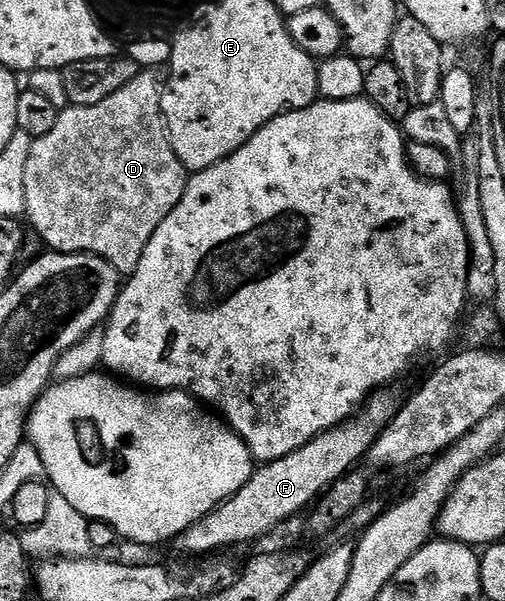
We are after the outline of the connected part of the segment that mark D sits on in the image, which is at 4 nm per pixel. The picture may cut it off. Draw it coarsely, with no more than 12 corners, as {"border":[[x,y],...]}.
{"border":[[163,69],[63,107],[26,159],[49,251],[130,276],[190,177]]}

